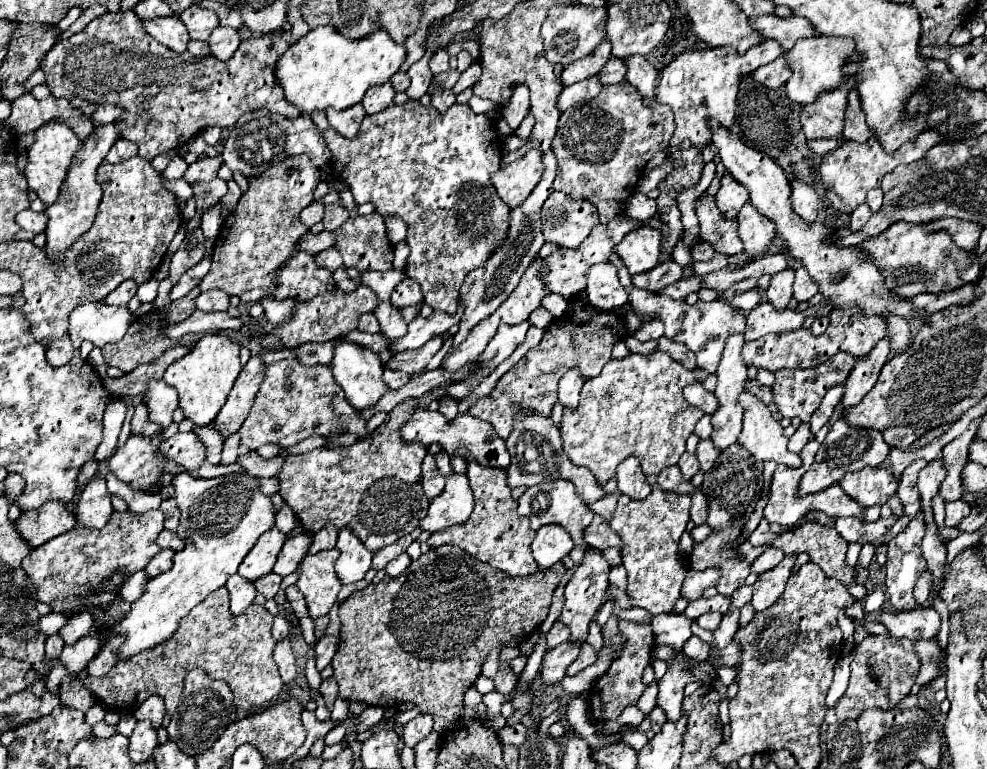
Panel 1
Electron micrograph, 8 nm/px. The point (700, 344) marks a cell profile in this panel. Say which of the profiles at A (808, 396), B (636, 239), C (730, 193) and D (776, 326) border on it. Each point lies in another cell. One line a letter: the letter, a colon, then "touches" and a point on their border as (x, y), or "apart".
A: apart
B: touches (623, 262)
C: apart
D: touches (746, 322)

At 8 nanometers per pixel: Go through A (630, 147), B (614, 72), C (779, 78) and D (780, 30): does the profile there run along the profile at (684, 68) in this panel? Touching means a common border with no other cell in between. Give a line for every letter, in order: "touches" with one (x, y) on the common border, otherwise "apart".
A: touches (673, 116)
B: apart
C: touches (765, 64)
D: touches (776, 41)

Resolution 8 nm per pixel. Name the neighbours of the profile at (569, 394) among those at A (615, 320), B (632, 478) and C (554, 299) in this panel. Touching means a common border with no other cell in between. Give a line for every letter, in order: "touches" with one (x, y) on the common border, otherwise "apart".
A: touches (563, 375)
B: apart
C: apart

